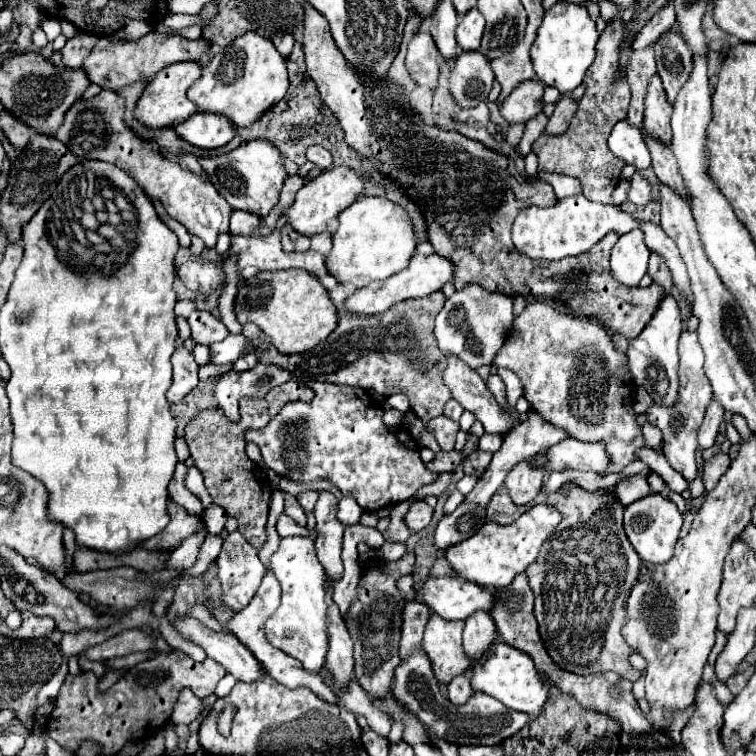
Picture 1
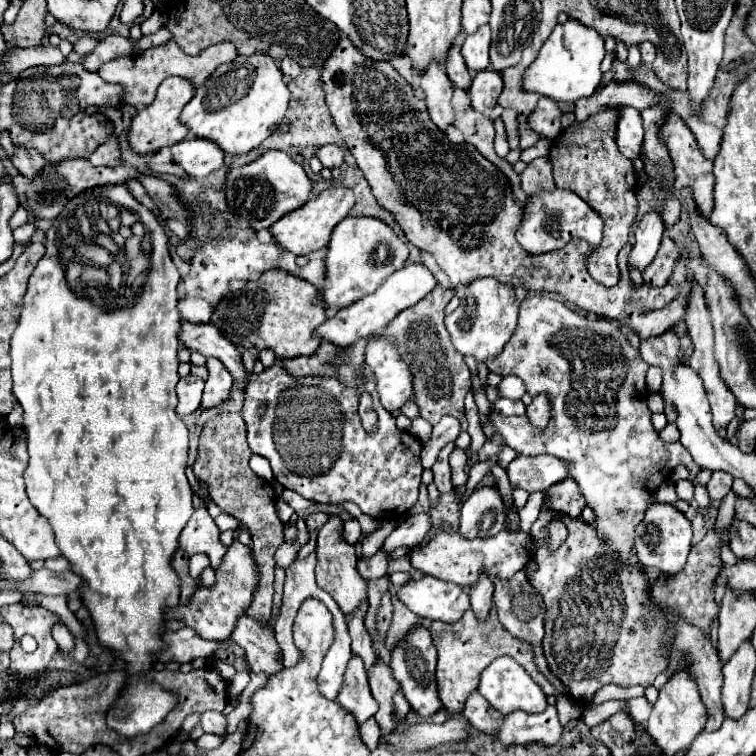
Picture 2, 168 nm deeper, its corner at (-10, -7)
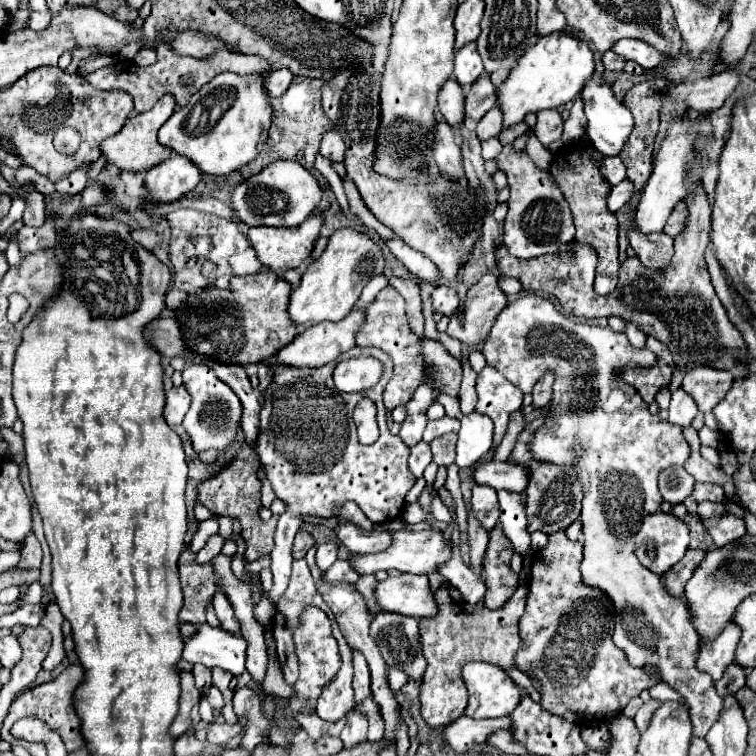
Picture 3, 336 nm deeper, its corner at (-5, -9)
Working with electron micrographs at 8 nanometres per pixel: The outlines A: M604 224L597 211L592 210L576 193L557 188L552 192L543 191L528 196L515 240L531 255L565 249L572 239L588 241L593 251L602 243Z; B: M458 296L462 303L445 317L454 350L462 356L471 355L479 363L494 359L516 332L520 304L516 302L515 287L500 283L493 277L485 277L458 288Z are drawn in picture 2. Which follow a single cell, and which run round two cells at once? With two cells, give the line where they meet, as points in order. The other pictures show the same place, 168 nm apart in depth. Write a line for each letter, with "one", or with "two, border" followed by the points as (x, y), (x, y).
A: one
B: one

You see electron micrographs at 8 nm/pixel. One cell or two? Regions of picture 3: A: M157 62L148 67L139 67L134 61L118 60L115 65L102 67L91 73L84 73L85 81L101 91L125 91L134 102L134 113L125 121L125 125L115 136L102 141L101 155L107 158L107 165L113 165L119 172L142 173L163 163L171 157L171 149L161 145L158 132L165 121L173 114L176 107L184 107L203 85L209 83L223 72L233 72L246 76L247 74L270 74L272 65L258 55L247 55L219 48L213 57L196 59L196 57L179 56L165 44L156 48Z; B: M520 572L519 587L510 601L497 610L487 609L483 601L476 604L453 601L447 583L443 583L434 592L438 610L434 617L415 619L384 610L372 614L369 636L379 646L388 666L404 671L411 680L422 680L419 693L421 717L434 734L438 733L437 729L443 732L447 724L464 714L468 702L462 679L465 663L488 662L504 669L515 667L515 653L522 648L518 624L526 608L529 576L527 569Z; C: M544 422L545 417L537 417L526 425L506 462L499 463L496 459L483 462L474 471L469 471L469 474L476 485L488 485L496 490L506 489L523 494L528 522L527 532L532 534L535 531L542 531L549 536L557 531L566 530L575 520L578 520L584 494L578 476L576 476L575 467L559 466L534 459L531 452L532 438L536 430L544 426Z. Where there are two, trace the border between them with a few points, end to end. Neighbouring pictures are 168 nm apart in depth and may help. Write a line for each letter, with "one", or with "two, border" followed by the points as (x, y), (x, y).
A: two, border (177, 105), (169, 94), (165, 94), (148, 110), (134, 113)
B: two, border (418, 619), (419, 643), (426, 662), (422, 679)
C: two, border (505, 462), (522, 464), (529, 472), (529, 479), (523, 494)

